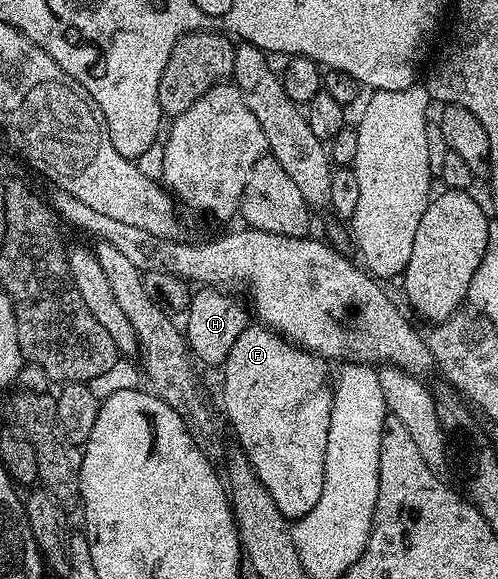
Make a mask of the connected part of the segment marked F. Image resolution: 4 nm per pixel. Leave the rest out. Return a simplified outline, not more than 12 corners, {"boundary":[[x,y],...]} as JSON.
{"boundary":[[254,323],[221,366],[253,476],[288,519],[324,491],[325,360]]}

